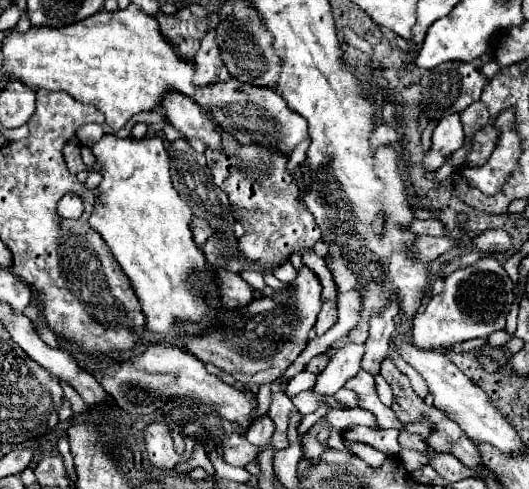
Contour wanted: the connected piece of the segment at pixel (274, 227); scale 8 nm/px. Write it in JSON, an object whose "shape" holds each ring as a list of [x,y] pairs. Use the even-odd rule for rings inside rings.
{"shape":[[[216,124],[216,130],[222,134],[222,150],[206,148],[204,156],[208,160],[208,168],[214,176],[216,186],[230,198],[235,220],[246,230],[246,234],[238,240],[238,246],[244,252],[246,260],[270,272],[272,268],[284,264],[292,252],[312,248],[322,234],[318,224],[314,222],[314,216],[300,200],[298,184],[286,170],[288,156],[270,152],[268,148],[262,148],[258,144],[244,146],[230,132],[224,132],[220,124]]]}

